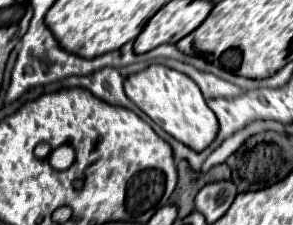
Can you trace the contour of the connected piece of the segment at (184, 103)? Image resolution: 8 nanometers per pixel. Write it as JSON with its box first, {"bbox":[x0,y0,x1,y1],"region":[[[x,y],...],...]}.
{"bbox":[125,65,219,151],"region":[[[151,65],[139,73],[133,73],[125,81],[127,97],[147,113],[161,129],[173,135],[177,141],[189,145],[195,151],[203,151],[213,139],[219,129],[215,121],[215,113],[211,113],[209,105],[197,83],[181,71],[175,71],[165,65]]]}

